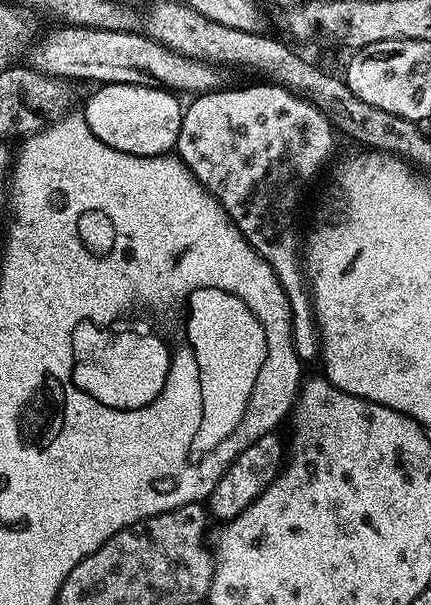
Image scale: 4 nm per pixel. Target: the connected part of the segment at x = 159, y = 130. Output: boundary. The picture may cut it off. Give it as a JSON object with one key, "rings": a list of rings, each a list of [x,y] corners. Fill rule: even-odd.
{"rings":[[[107,82],[94,90],[97,91],[85,106],[83,121],[109,146],[139,155],[168,154],[176,147],[183,113],[183,102],[176,93],[130,82]]]}

